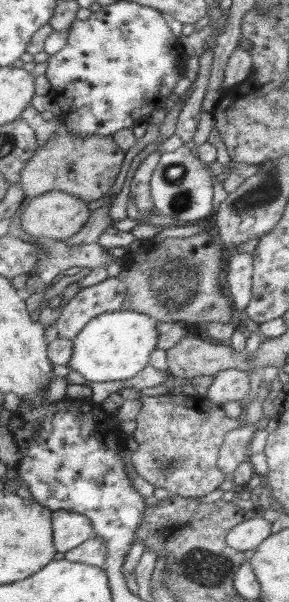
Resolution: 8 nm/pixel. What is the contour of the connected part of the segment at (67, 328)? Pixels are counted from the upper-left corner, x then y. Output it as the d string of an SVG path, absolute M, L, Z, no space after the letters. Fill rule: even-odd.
M119 277L83 288L63 307L50 334L75 341L87 322L100 314L119 312L125 302L127 284Z

